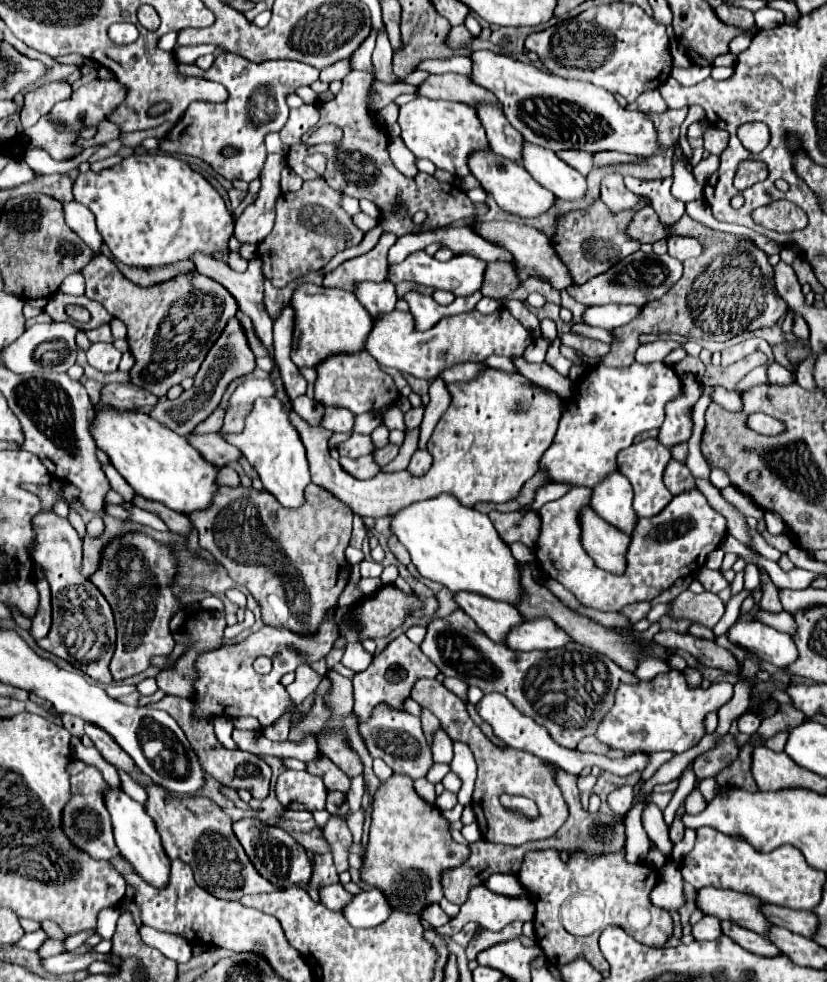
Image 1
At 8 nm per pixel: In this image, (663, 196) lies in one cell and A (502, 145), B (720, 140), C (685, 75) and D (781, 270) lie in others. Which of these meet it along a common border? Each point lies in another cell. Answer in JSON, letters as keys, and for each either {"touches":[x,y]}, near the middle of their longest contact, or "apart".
{"A":"apart","B":"apart","C":"apart","D":"apart"}

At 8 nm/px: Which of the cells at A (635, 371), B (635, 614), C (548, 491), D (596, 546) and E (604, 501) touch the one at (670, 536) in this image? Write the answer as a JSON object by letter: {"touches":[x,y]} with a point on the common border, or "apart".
{"A":{"touches":[583,485]},"B":{"touches":[634,603]},"C":{"touches":[555,499]},"D":{"touches":[591,556]},"E":{"touches":[591,496]}}

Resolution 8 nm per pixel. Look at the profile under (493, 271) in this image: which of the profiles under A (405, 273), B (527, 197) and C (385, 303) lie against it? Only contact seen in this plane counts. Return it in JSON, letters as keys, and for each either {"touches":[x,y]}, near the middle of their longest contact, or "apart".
{"A":{"touches":[483,277]},"B":"apart","C":"apart"}

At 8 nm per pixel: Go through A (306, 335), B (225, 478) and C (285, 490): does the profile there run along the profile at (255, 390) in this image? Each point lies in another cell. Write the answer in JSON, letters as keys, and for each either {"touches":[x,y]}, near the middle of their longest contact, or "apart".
{"A":"apart","B":"apart","C":{"touches":[247,416]}}

